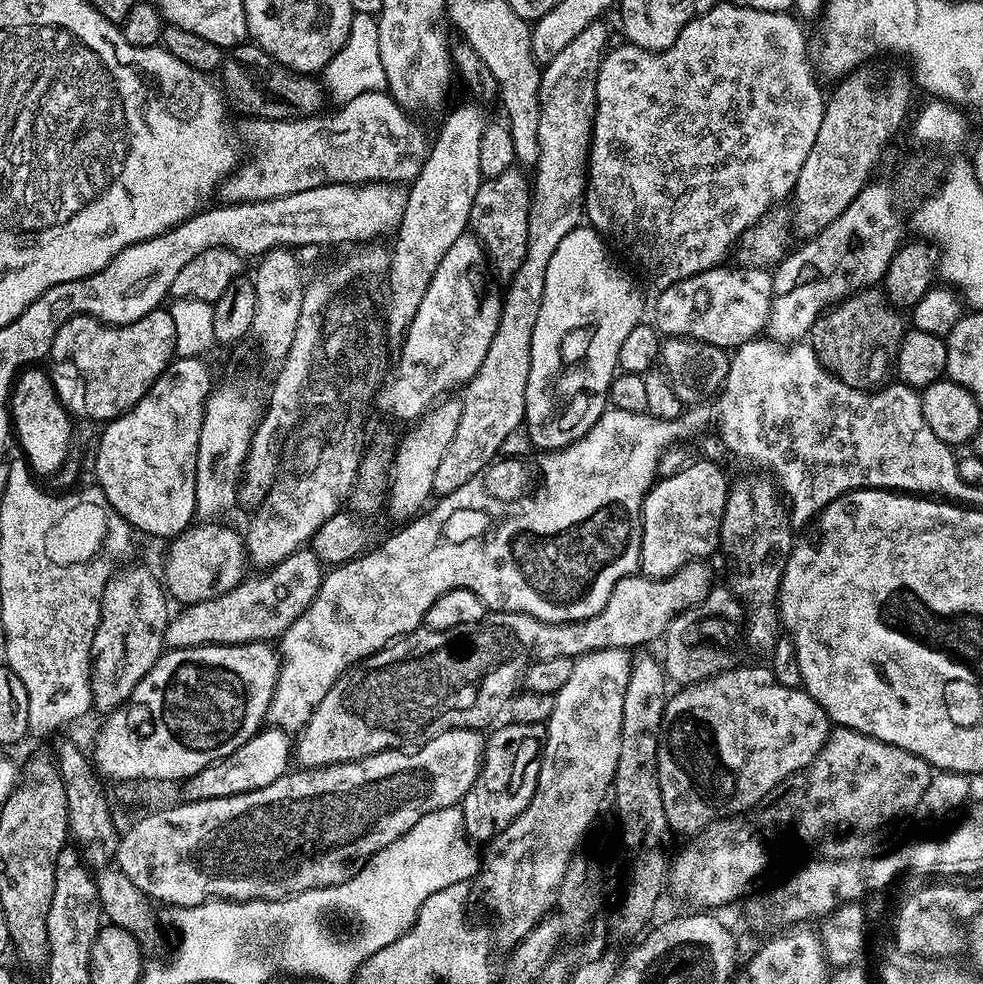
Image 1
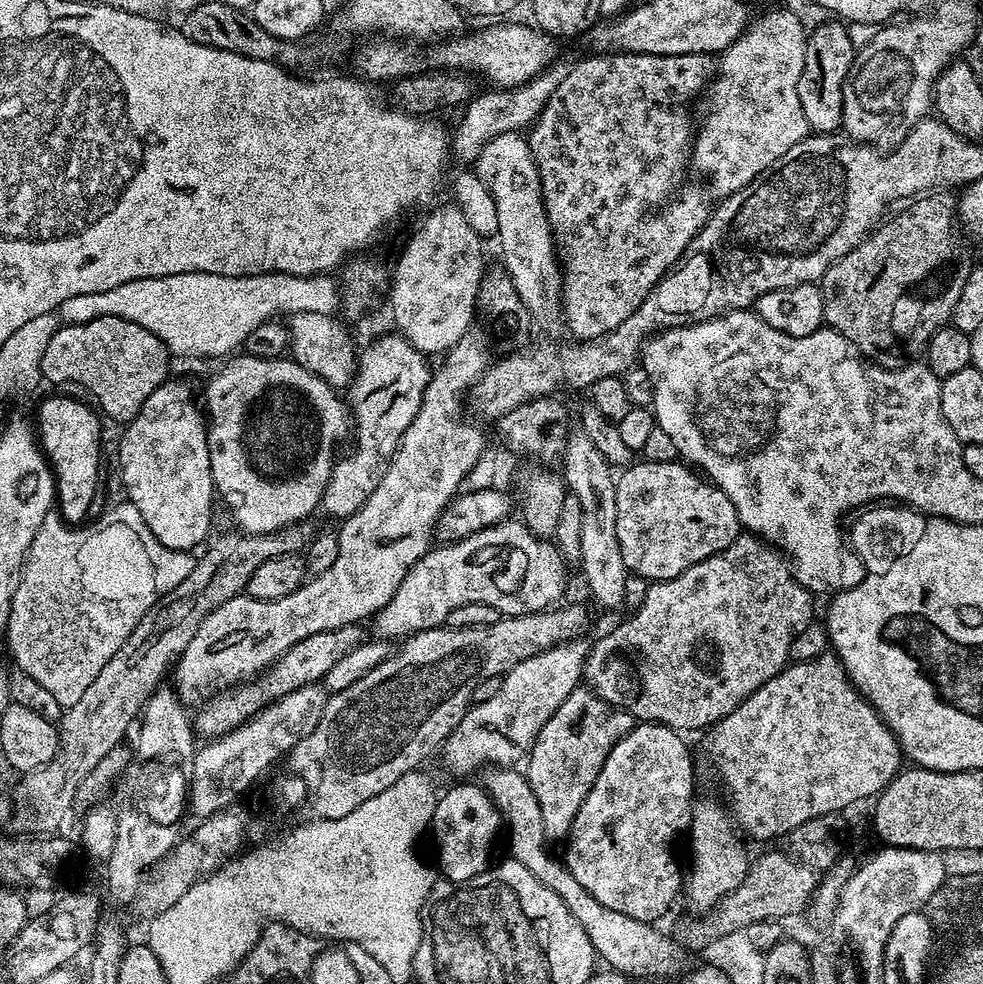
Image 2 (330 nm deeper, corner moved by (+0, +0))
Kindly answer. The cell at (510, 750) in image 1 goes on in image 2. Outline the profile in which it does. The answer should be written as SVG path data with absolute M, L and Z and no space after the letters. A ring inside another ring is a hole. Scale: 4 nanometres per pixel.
M456 782L448 793L441 795L436 801L436 809L432 815L430 825L430 836L436 839L436 860L440 863L440 872L448 880L453 880L453 885L469 883L484 873L489 867L488 859L492 856L492 843L496 840L496 835L502 832L502 817L499 809L491 797L485 792L479 783L468 784L463 788L463 783Z

